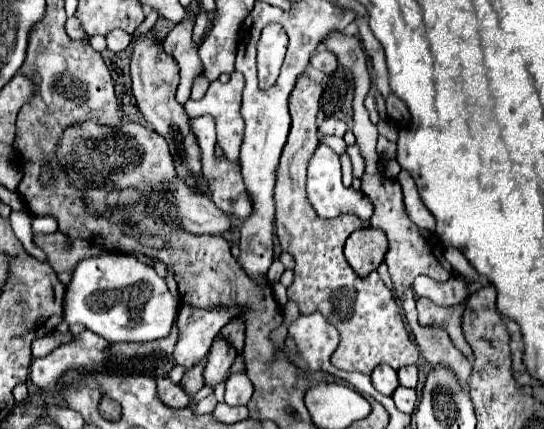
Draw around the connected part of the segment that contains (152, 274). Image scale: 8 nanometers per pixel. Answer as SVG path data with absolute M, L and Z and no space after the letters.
M124 253L88 257L80 261L72 273L72 281L66 287L66 295L64 295L64 319L70 325L82 323L86 329L104 337L108 343L120 343L120 341L144 343L144 341L164 339L170 335L170 329L176 323L178 309L180 309L180 299L178 295L170 293L166 281L150 265Z

